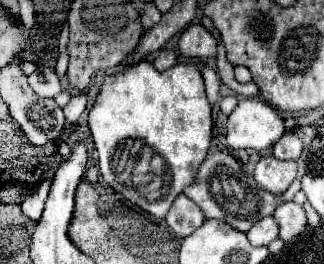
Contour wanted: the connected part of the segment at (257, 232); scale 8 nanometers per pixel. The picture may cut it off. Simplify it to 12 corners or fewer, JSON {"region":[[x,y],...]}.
{"region":[[272,216],[258,220],[248,230],[252,246],[268,246],[278,238]]}

